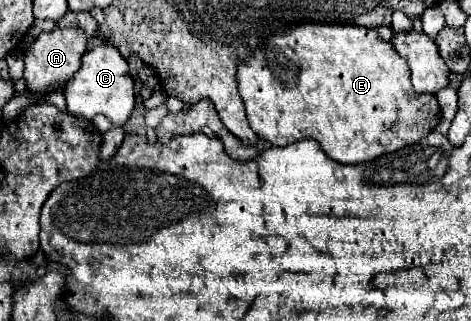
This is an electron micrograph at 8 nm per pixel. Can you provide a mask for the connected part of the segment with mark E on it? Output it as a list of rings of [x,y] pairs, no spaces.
[[[301,24],[289,32],[277,32],[273,38],[269,38],[269,42],[265,42],[247,62],[243,62],[239,66],[237,72],[237,82],[239,82],[239,94],[245,102],[247,108],[247,120],[251,130],[261,136],[263,140],[267,140],[273,146],[287,146],[305,138],[315,138],[323,152],[333,158],[335,162],[341,164],[359,164],[359,162],[367,162],[367,160],[375,160],[387,152],[395,152],[403,146],[411,146],[415,142],[419,142],[421,138],[425,138],[431,130],[435,130],[435,126],[441,120],[439,114],[439,104],[437,98],[433,94],[415,94],[415,90],[411,90],[411,78],[409,78],[409,70],[407,70],[407,62],[403,62],[403,58],[399,58],[399,54],[395,52],[395,48],[389,42],[379,40],[375,30],[367,30],[363,26],[347,26],[347,24]]]

